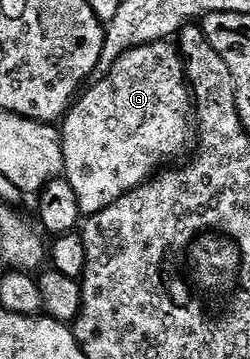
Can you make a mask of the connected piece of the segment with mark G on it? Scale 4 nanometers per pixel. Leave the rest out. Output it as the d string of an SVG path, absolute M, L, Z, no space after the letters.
M161 41L150 44L142 44L124 53L122 57L111 67L111 71L106 76L99 78L95 82L95 87L87 86L85 90L77 96L76 102L66 112L60 123L62 132L62 152L66 169L64 177L72 185L73 192L76 193L76 201L80 205L83 216L89 217L108 209L120 197L124 197L132 189L136 189L141 183L145 183L163 165L170 165L173 159L178 159L186 151L186 142L192 139L192 92L186 77L186 64L183 63L181 54L173 42Z

